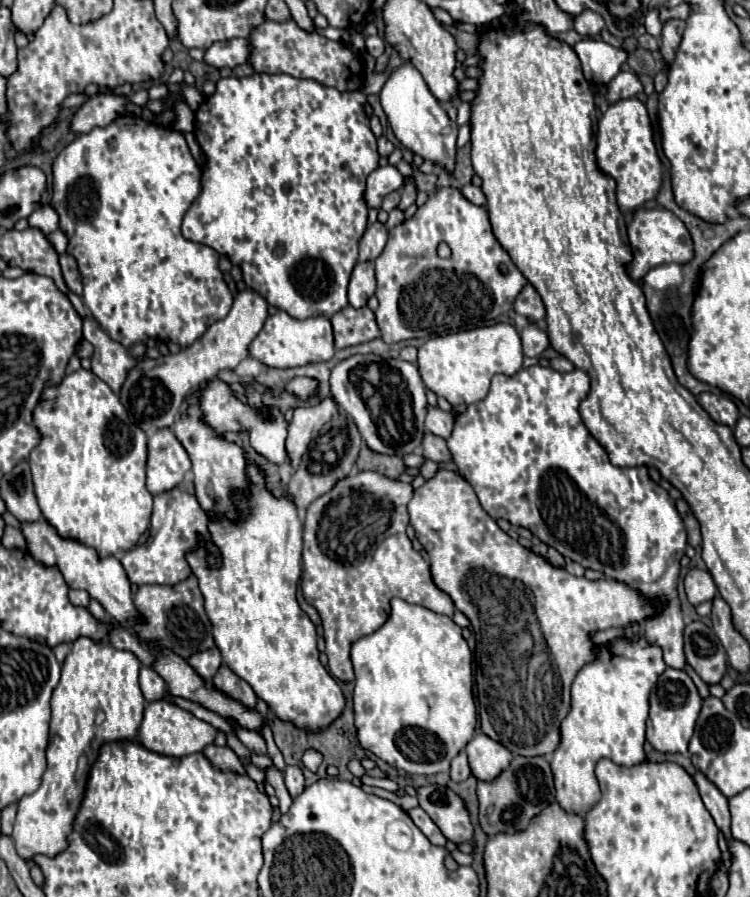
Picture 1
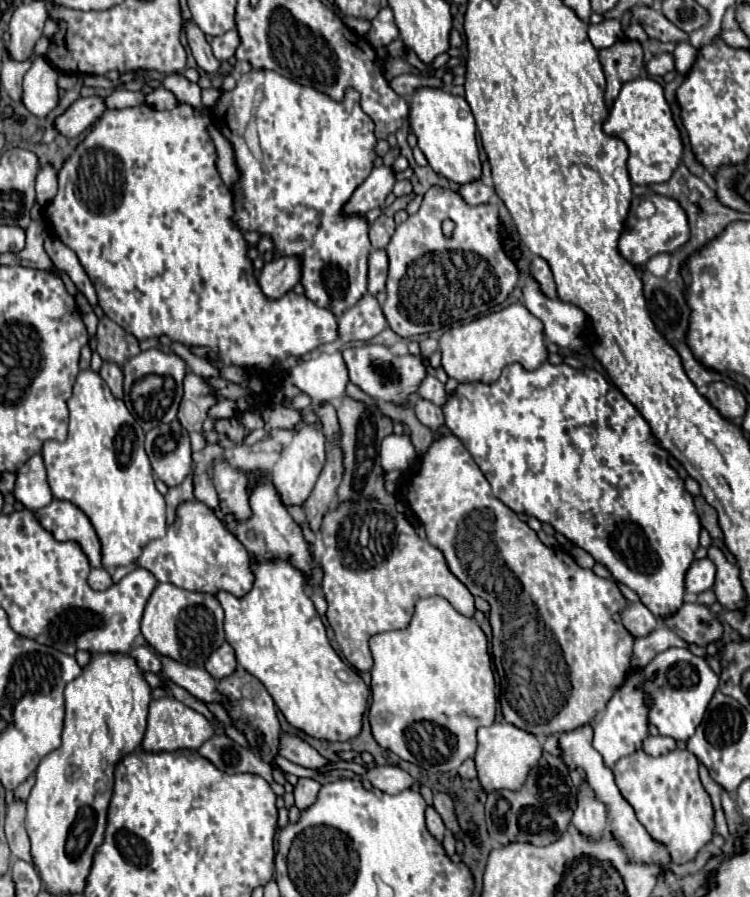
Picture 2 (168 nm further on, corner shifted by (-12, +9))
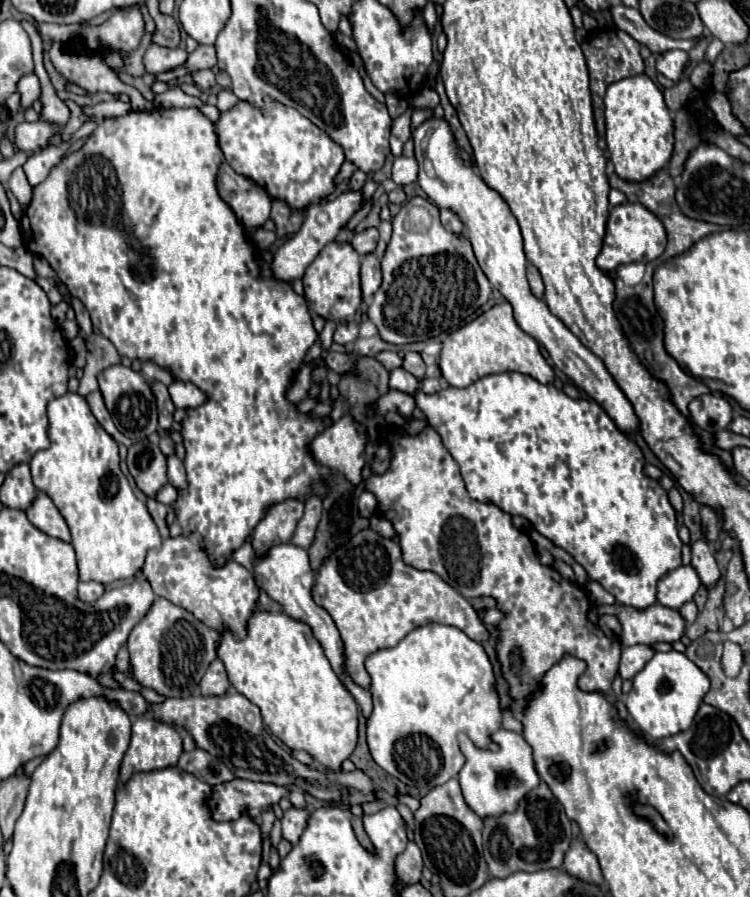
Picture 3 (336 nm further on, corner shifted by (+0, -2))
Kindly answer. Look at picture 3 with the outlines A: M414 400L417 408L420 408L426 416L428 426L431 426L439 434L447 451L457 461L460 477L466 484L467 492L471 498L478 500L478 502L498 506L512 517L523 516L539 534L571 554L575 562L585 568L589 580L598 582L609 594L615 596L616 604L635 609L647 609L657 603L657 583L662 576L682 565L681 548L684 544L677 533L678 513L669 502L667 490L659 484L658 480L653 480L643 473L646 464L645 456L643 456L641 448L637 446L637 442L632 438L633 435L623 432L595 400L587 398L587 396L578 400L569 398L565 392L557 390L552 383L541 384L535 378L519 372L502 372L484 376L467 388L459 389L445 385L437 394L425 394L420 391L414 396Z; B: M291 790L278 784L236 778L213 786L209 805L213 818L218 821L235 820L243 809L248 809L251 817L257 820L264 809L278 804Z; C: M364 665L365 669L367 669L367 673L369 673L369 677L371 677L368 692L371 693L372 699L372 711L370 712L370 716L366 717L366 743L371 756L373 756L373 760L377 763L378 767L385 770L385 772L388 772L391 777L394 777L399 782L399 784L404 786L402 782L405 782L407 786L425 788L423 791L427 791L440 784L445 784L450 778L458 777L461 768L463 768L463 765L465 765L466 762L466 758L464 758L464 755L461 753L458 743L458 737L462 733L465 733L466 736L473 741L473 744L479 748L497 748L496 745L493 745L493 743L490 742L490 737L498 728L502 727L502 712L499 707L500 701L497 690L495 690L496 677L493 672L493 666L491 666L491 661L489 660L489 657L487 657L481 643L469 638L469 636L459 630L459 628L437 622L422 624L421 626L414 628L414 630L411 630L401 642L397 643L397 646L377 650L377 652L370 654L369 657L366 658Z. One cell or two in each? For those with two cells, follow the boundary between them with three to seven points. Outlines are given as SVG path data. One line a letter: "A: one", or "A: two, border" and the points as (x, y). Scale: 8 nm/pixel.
A: one
B: one
C: one

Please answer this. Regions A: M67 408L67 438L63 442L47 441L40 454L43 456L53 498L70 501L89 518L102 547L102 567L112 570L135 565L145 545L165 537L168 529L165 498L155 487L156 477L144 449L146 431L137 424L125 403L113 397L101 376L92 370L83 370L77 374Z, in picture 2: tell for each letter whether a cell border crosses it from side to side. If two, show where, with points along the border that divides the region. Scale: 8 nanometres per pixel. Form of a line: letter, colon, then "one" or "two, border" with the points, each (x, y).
A: one

